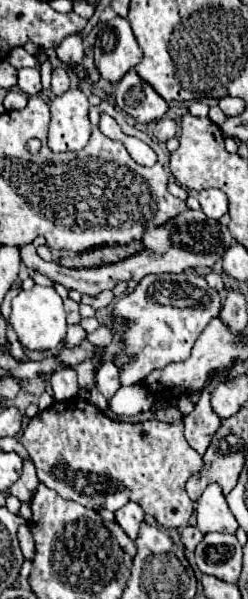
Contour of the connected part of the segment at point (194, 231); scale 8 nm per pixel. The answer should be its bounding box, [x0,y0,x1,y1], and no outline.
[20,210,232,296]

